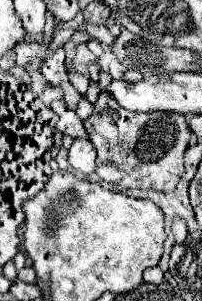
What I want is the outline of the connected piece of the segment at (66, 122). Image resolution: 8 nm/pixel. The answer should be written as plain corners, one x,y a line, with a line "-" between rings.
54,100
52,102
52,110
60,116
56,128
72,138
86,138
86,130
82,126
82,120
76,116
76,112
72,108
68,108
68,104
64,100

